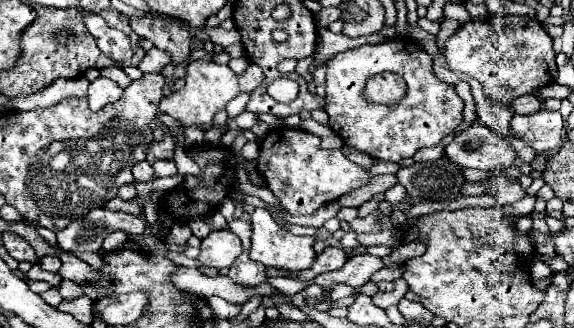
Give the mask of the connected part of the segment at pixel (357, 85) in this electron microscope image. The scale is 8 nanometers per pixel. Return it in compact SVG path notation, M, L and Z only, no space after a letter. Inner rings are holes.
M402 38L402 40L388 40L382 44L366 44L354 50L346 50L338 56L334 56L326 64L326 114L328 114L328 126L342 138L342 142L350 148L356 148L358 152L364 152L376 160L386 160L386 162L400 162L404 158L412 158L416 150L424 146L434 146L438 144L448 132L458 128L462 124L462 98L454 92L454 86L438 80L432 74L432 58L412 40L412 38ZM382 72L396 72L404 78L408 90L404 98L396 104L382 106L374 104L364 96L364 88L368 78L374 74Z

